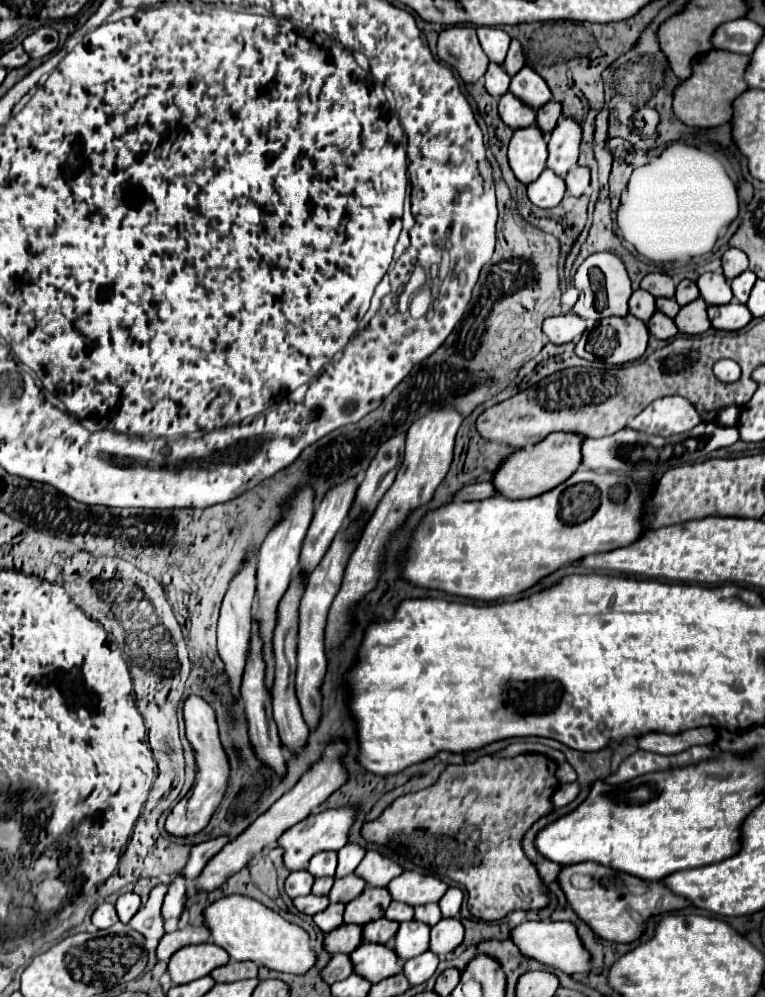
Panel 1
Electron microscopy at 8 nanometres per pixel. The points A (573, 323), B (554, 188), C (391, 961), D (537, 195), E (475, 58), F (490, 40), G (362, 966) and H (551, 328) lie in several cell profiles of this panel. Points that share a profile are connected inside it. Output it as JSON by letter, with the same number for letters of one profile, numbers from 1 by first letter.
{"A":1,"B":2,"C":3,"D":2,"E":4,"F":5,"G":3,"H":1}

